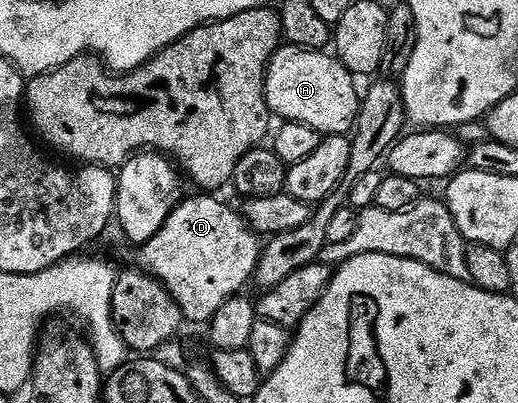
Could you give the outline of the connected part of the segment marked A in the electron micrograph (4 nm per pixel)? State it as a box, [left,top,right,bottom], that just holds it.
[266,46,360,136]

